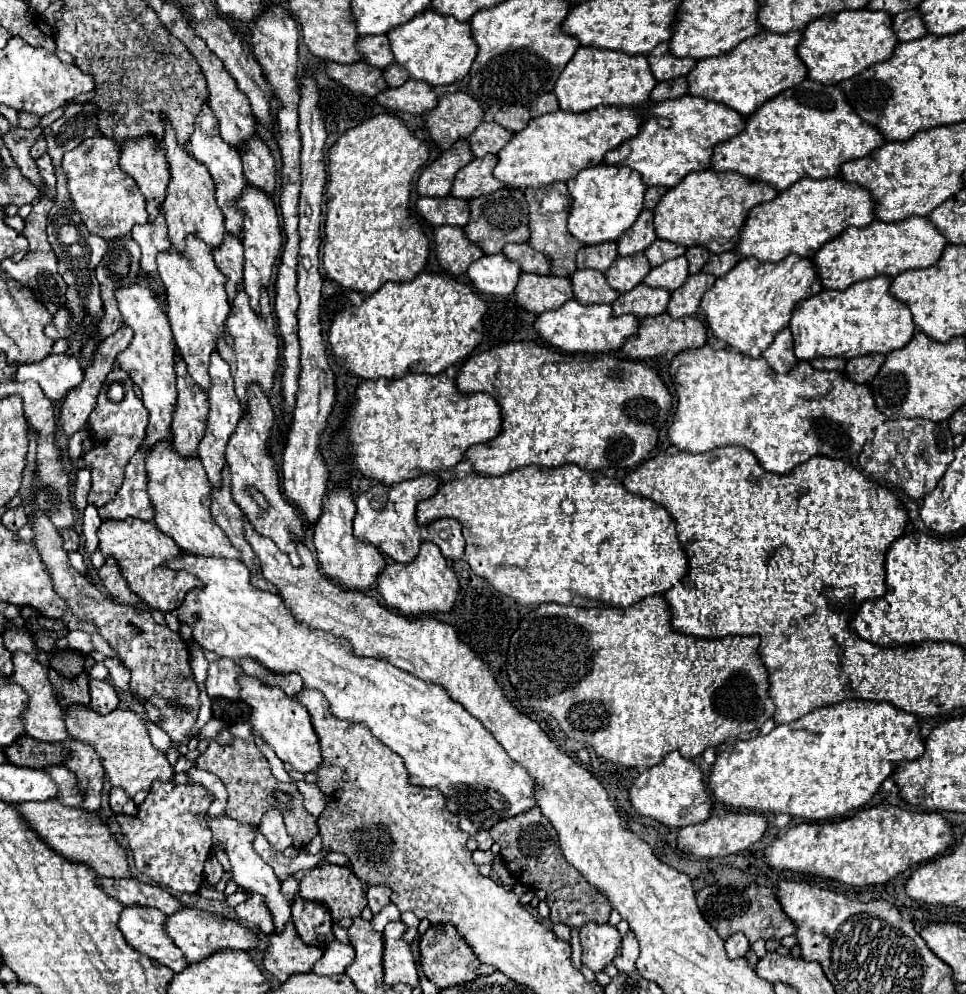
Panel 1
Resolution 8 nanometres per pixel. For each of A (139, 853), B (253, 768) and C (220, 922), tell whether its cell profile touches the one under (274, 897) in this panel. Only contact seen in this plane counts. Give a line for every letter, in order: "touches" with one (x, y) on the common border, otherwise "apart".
A: touches (209, 828)
B: touches (239, 822)
C: apart

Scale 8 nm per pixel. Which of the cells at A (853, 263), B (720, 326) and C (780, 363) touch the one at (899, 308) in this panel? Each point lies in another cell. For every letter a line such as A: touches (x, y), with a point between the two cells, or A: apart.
A: touches (857, 281)
B: touches (798, 302)
C: touches (793, 344)

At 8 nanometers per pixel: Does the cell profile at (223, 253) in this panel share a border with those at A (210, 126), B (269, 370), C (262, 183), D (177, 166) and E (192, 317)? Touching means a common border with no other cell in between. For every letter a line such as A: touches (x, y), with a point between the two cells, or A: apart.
A: touches (234, 236)
B: touches (236, 296)
C: apart
D: touches (221, 242)
E: touches (223, 276)

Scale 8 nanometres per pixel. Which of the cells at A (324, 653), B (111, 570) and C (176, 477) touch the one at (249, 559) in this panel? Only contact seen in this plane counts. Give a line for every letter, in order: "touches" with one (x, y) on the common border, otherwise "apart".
A: touches (253, 584)
B: apart
C: touches (221, 527)

